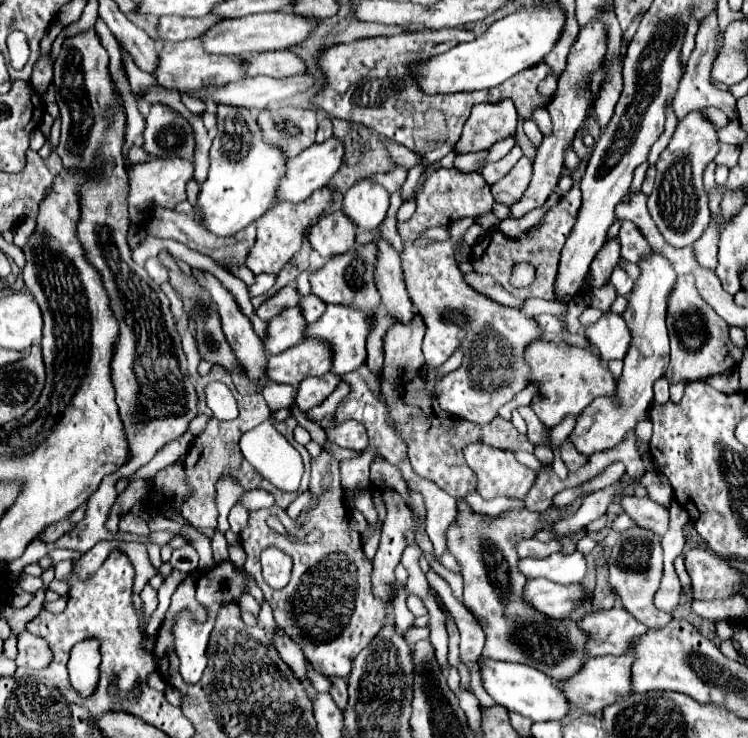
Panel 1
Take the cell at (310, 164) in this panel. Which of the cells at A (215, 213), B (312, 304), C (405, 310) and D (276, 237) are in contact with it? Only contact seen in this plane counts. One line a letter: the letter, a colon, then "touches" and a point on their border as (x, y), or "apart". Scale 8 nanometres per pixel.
A: touches (279, 181)
B: apart
C: apart
D: touches (302, 200)

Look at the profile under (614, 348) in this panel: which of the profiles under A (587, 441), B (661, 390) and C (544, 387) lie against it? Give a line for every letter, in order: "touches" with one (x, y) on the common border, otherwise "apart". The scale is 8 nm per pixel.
A: touches (628, 335)
B: apart
C: touches (599, 355)

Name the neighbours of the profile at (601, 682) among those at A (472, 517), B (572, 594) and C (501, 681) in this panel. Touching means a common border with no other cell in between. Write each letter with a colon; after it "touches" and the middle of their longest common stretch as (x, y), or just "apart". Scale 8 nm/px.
A: touches (574, 672)
B: apart
C: touches (562, 695)

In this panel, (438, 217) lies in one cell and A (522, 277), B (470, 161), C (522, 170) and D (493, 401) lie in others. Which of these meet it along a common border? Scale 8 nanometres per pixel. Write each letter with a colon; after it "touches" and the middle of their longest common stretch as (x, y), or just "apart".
A: apart
B: touches (463, 171)
C: touches (492, 194)
D: touches (460, 218)

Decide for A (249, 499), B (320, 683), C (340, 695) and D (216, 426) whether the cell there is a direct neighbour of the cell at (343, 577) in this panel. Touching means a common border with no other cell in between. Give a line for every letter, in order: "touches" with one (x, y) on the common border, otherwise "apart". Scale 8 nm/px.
A: touches (260, 508)
B: touches (319, 672)
C: touches (339, 676)
D: touches (310, 473)

